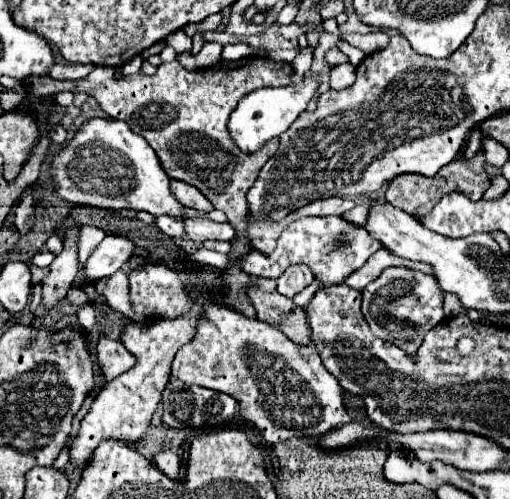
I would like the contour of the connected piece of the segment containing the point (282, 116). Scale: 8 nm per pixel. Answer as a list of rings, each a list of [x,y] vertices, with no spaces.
[[[314,74],[310,78],[304,78],[300,84],[290,84],[290,86],[282,86],[282,88],[260,88],[260,90],[250,92],[248,96],[244,96],[238,102],[238,106],[232,112],[230,122],[228,122],[228,130],[234,138],[234,142],[238,144],[238,148],[242,148],[244,152],[254,152],[268,140],[286,132],[286,128],[290,128],[290,124],[302,114],[302,110],[306,110],[308,102],[314,98],[318,86],[320,86],[320,78],[318,78],[318,74]]]

